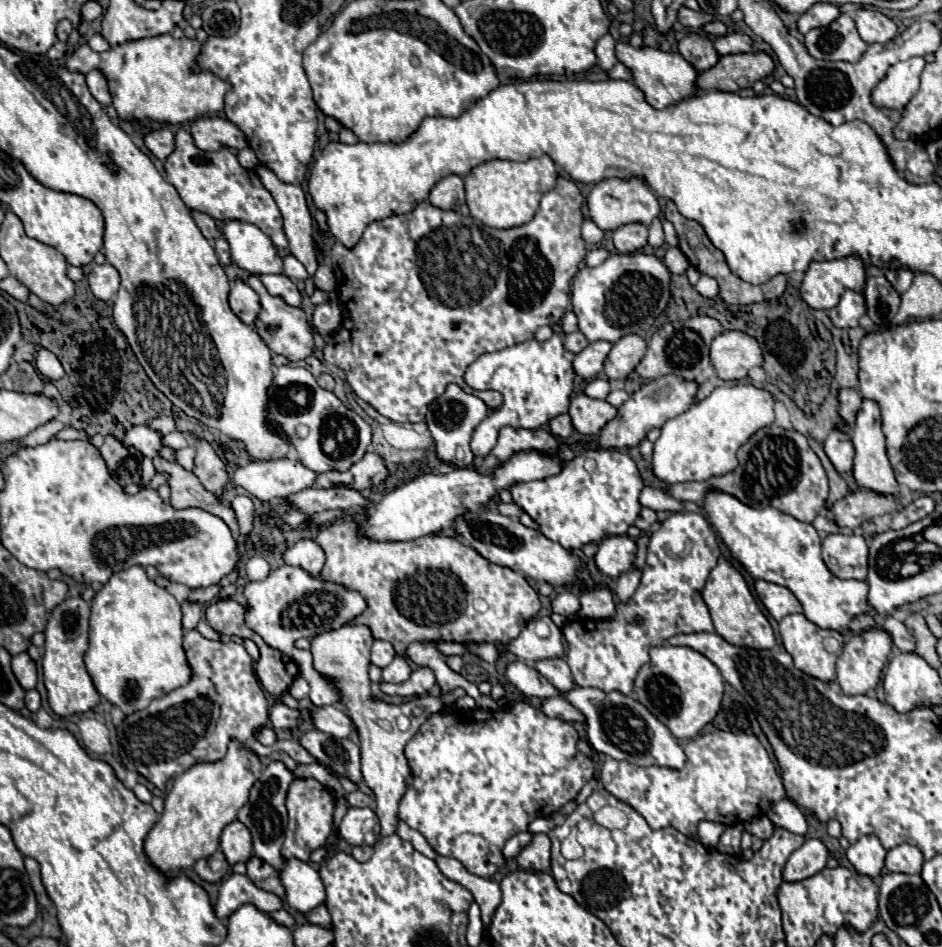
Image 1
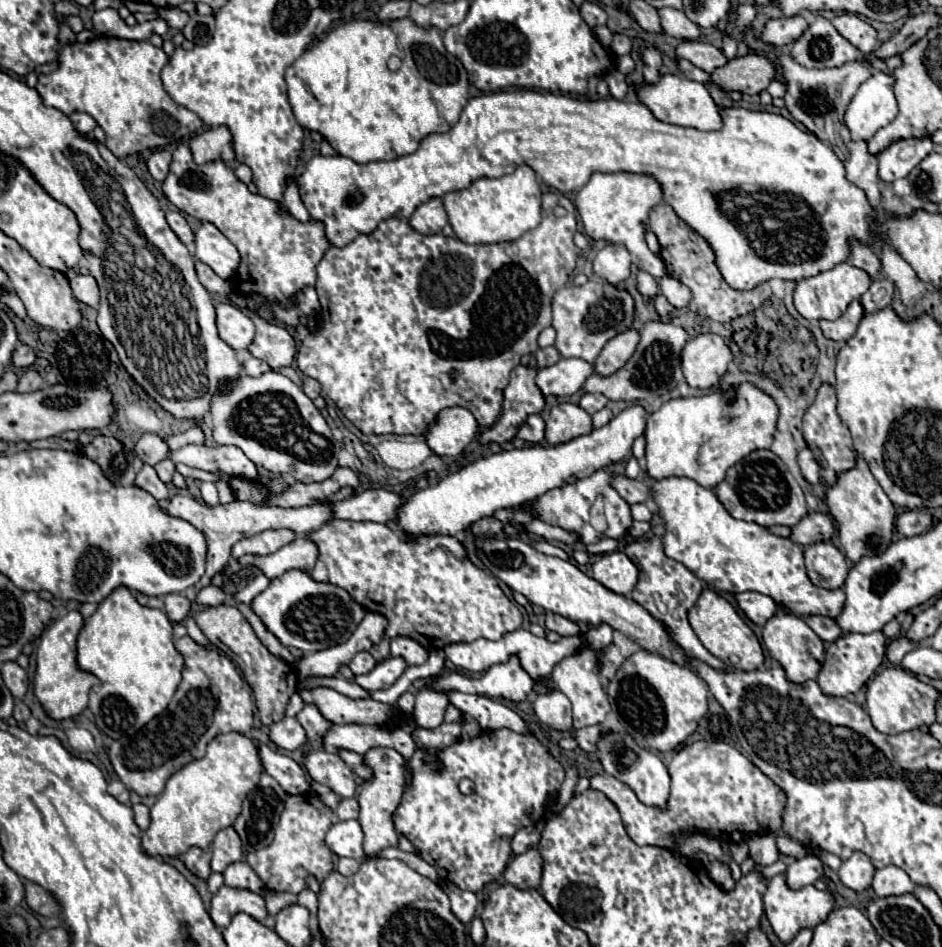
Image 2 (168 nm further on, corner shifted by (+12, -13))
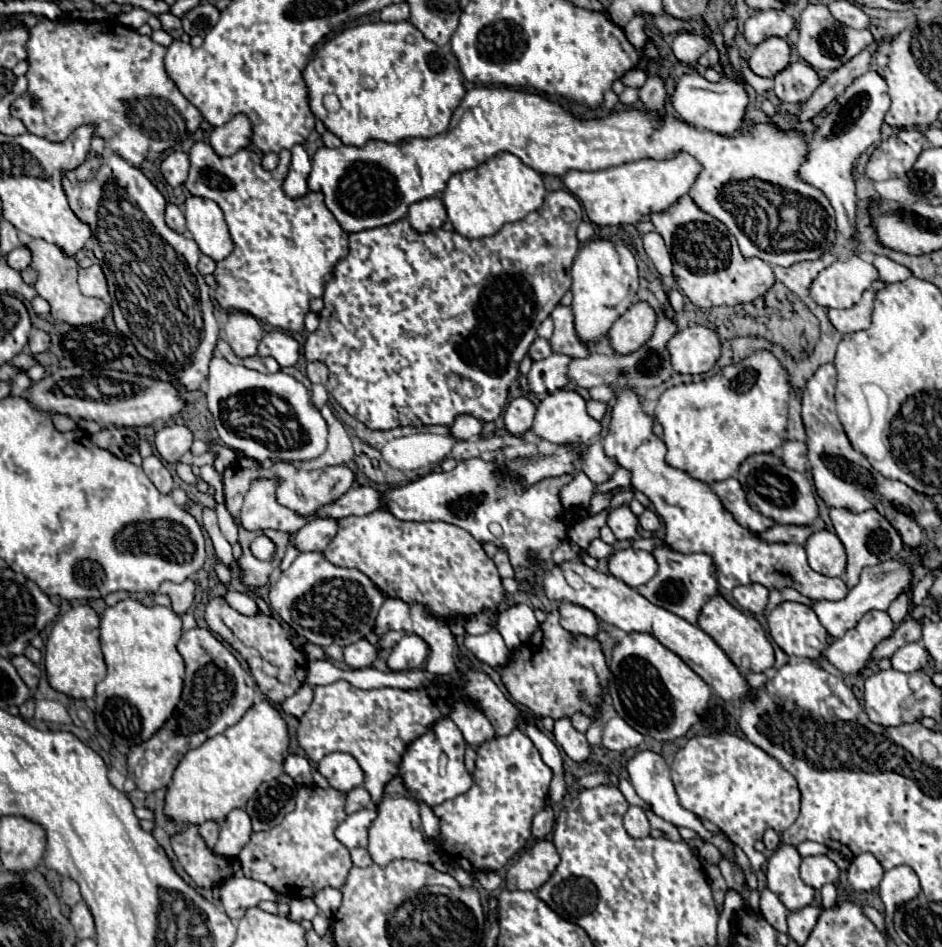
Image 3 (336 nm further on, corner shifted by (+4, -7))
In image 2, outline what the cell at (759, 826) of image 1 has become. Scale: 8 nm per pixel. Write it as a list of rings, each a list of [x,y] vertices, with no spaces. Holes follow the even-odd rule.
[[[757,833],[747,839],[749,843],[749,855],[755,863],[767,867],[773,865],[779,859],[779,849],[775,845],[775,835],[773,833]]]

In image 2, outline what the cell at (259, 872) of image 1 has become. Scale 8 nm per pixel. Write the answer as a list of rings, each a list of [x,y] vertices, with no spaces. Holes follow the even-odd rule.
[[[237,861],[233,865],[229,865],[223,871],[223,879],[229,887],[243,887],[243,889],[251,889],[259,895],[265,893],[265,887],[261,885],[261,879],[257,877],[257,873],[253,873],[253,869],[249,869],[249,865],[245,865],[245,861]]]

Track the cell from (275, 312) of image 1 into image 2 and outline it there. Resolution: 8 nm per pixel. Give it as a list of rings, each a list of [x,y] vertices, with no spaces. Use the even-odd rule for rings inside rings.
[[[253,315],[251,319],[255,323],[257,335],[255,335],[253,343],[249,345],[249,353],[253,357],[269,363],[269,367],[273,371],[291,365],[295,359],[295,353],[297,353],[297,345],[293,341],[293,337],[289,335],[289,331],[283,325],[269,323],[259,315]]]

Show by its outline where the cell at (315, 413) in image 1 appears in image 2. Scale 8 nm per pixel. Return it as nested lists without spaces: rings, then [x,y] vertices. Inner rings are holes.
[[[267,371],[261,377],[249,377],[243,373],[237,377],[237,381],[221,381],[211,401],[211,417],[213,441],[217,445],[239,447],[253,463],[269,469],[273,475],[281,473],[291,475],[301,483],[317,483],[331,477],[337,469],[337,455],[341,447],[333,439],[323,415],[315,409],[313,401],[303,393],[301,387],[277,371]]]

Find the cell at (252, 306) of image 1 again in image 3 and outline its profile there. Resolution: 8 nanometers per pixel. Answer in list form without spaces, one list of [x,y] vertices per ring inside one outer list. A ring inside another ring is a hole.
[[[231,311],[223,327],[223,337],[239,357],[251,357],[257,353],[257,345],[263,337],[263,327],[253,315]]]

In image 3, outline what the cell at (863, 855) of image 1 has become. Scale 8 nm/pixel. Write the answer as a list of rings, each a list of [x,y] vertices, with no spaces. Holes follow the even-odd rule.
[[[861,853],[851,861],[847,877],[855,891],[873,891],[881,883],[883,867],[871,853]]]

